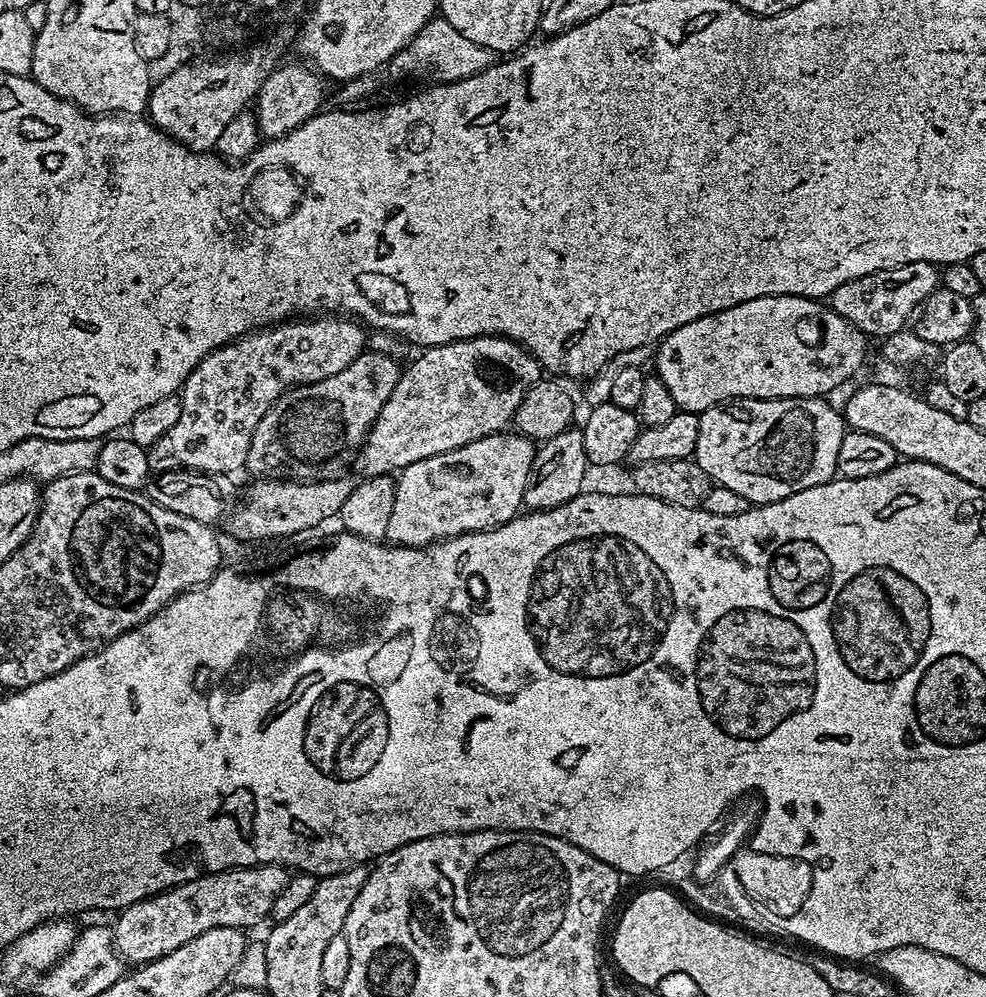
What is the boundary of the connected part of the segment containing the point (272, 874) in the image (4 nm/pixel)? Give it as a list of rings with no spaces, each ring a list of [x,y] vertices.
[[[283,864],[227,868],[225,872],[210,872],[185,884],[175,884],[142,902],[134,902],[117,915],[120,917],[114,923],[116,951],[129,965],[143,966],[170,954],[170,950],[178,950],[178,946],[186,946],[190,938],[198,938],[198,934],[206,934],[206,930],[248,930],[251,924],[271,913],[274,898],[282,894],[289,875],[289,869]]]

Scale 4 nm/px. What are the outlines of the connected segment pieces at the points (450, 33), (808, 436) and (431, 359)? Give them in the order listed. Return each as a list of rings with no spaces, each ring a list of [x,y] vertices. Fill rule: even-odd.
[[[433,18],[418,30],[416,36],[400,52],[392,55],[388,68],[396,80],[403,76],[433,76],[433,81],[449,84],[486,70],[497,60],[498,54],[494,50],[478,46],[478,42],[470,42],[470,38],[458,34],[458,30],[454,30],[454,26],[450,26],[450,22],[443,18]]]
[[[799,396],[798,398],[774,398],[773,400],[742,400],[739,402],[728,402],[723,406],[708,408],[699,413],[698,422],[698,446],[696,447],[695,462],[706,470],[706,474],[719,487],[734,490],[734,494],[742,494],[742,498],[748,500],[749,505],[759,506],[762,504],[773,504],[790,494],[798,494],[802,490],[810,490],[810,486],[818,486],[833,479],[837,475],[836,463],[838,462],[838,446],[842,446],[842,438],[846,431],[846,421],[841,409],[831,408],[827,399],[818,396]]]
[[[475,336],[469,340],[456,340],[452,344],[438,344],[428,346],[423,349],[424,352],[409,368],[405,367],[398,378],[398,386],[394,386],[394,394],[386,398],[386,406],[378,414],[378,418],[372,424],[372,429],[368,431],[366,443],[363,445],[362,453],[368,459],[368,476],[387,476],[389,474],[399,473],[401,468],[410,466],[414,462],[422,462],[422,458],[430,458],[434,454],[446,454],[446,450],[454,450],[466,446],[466,442],[474,442],[478,438],[484,438],[495,432],[505,431],[512,424],[512,415],[518,408],[518,402],[530,390],[530,386],[537,384],[542,378],[542,369],[540,363],[526,351],[521,344],[515,344],[506,336]]]

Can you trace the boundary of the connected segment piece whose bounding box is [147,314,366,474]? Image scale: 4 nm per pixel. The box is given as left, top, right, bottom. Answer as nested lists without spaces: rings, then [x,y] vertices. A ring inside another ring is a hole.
[[[320,314],[315,318],[292,318],[241,336],[224,348],[214,350],[204,356],[202,362],[186,378],[178,395],[182,402],[182,414],[177,424],[154,446],[147,449],[149,473],[174,472],[187,470],[205,474],[221,474],[220,472],[236,472],[243,469],[248,462],[250,438],[254,438],[254,430],[258,422],[262,422],[262,414],[274,406],[274,402],[298,384],[322,382],[322,378],[330,378],[330,374],[338,374],[338,370],[346,370],[354,358],[366,351],[365,325],[352,318],[340,314]]]

